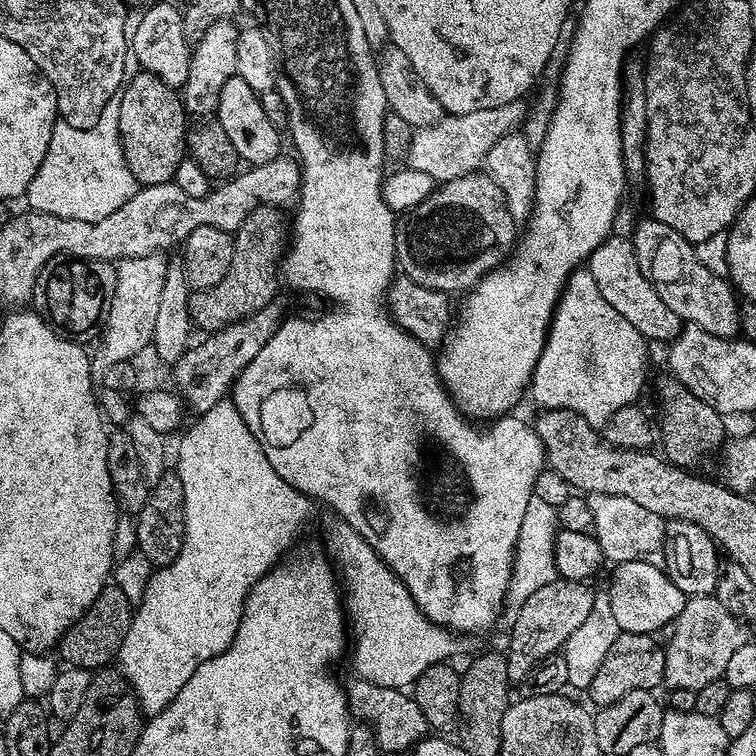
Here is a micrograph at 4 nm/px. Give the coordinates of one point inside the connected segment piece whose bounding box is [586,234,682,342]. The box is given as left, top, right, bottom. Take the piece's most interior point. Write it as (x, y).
(615, 267)

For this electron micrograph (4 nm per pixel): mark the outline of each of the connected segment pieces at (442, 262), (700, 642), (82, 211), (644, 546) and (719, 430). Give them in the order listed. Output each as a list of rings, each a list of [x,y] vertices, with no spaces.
[[[477,170],[466,174],[464,177],[454,178],[453,180],[441,183],[439,186],[433,187],[431,194],[422,202],[418,202],[418,206],[414,206],[408,212],[403,213],[396,221],[396,262],[399,271],[405,276],[409,276],[414,282],[418,282],[427,288],[433,288],[439,292],[446,292],[449,294],[467,293],[469,288],[472,288],[484,275],[488,272],[493,272],[494,269],[500,267],[505,260],[508,259],[510,253],[513,251],[514,245],[518,240],[518,224],[510,214],[510,210],[506,206],[506,198],[502,194],[502,190],[495,184],[487,174],[483,171]]]
[[[713,594],[693,596],[685,602],[685,608],[674,621],[672,637],[666,640],[664,649],[664,684],[669,689],[694,690],[721,679],[730,657],[738,646],[746,643],[744,628],[737,613],[727,609],[725,601]]]
[[[101,118],[86,128],[58,122],[50,134],[50,146],[46,146],[46,158],[42,158],[42,166],[38,166],[38,174],[30,182],[26,201],[34,212],[78,218],[78,222],[98,222],[130,202],[137,187],[130,166],[126,166],[115,118]]]
[[[610,494],[588,496],[590,511],[594,514],[594,535],[602,546],[605,561],[618,565],[624,562],[648,562],[656,565],[664,563],[665,521],[658,514],[650,514],[631,498]]]
[[[667,378],[660,384],[660,420],[658,416],[658,440],[664,449],[663,455],[668,463],[677,466],[692,466],[708,455],[719,453],[725,443],[724,420],[725,417],[714,406],[706,406],[682,382],[675,378]]]

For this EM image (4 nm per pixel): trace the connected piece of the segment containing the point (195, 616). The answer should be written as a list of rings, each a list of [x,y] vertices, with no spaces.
[[[231,399],[219,400],[214,406],[210,406],[210,410],[199,413],[195,420],[196,425],[181,438],[180,445],[176,448],[176,464],[174,464],[174,471],[182,478],[182,486],[184,487],[184,541],[182,542],[182,550],[178,550],[178,558],[174,558],[174,562],[170,562],[165,568],[156,568],[153,571],[149,585],[146,586],[145,594],[142,595],[142,600],[135,605],[130,630],[126,634],[118,653],[118,671],[127,680],[136,699],[140,701],[141,709],[148,714],[166,710],[166,706],[170,706],[170,702],[174,702],[174,698],[178,698],[178,690],[182,690],[182,686],[186,686],[186,682],[190,682],[190,674],[194,674],[194,670],[198,670],[198,666],[202,666],[202,662],[225,652],[230,646],[230,642],[234,642],[234,634],[238,630],[240,619],[244,613],[244,599],[248,596],[248,589],[256,585],[258,578],[262,578],[270,569],[281,563],[282,557],[285,555],[283,552],[299,538],[304,523],[312,516],[313,501],[298,490],[294,490],[294,486],[290,486],[282,478],[278,478],[274,466],[270,466],[270,462],[262,450],[260,440],[256,437],[254,429],[246,426],[246,422],[242,422],[242,414],[238,414],[238,410],[232,404]]]

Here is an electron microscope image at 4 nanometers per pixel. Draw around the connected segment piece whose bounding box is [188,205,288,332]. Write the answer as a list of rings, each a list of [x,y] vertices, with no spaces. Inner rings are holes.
[[[264,205],[256,207],[254,211],[246,216],[242,226],[236,228],[233,233],[234,251],[230,258],[230,267],[226,270],[226,275],[217,286],[208,289],[197,289],[189,295],[188,312],[192,322],[198,327],[204,328],[203,331],[213,332],[234,321],[242,320],[252,313],[265,308],[268,304],[275,301],[275,294],[280,287],[278,277],[278,261],[281,259],[288,240],[288,224],[286,216],[279,207],[275,205]]]

